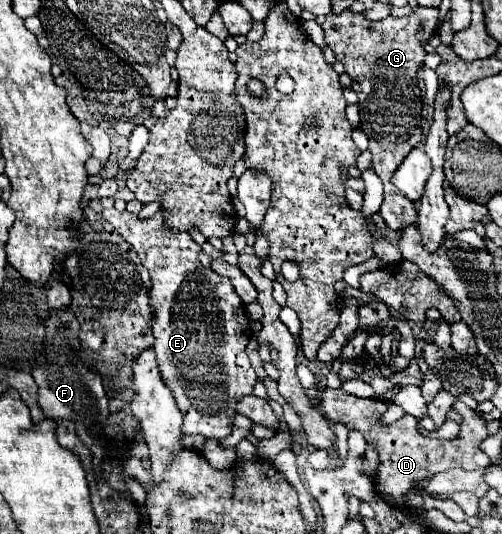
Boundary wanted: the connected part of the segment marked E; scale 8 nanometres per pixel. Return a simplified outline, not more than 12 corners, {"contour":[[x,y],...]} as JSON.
{"contour":[[164,212],[102,216],[150,272],[182,432],[230,436],[252,338],[228,278]]}

